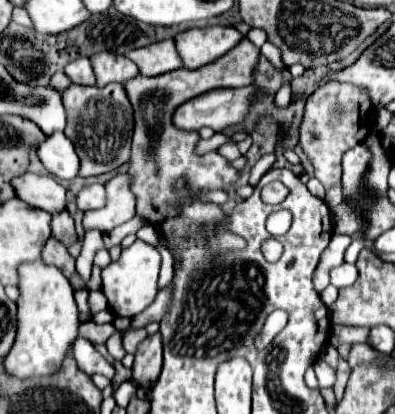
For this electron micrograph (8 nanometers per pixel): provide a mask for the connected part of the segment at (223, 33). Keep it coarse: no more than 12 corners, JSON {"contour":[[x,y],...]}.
{"contour":[[208,25],[174,37],[184,69],[198,69],[238,45],[234,27]]}

